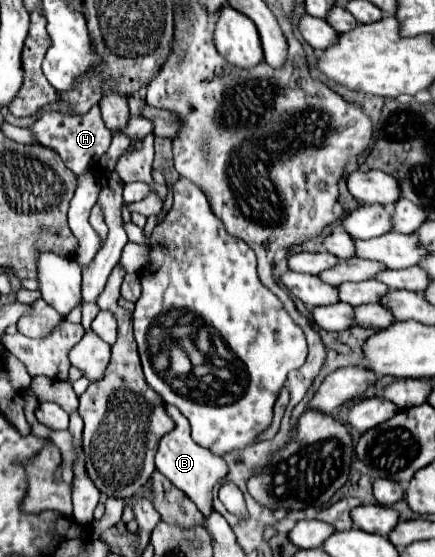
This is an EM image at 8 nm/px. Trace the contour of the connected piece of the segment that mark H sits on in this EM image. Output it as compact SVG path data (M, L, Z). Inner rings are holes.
M94 106L90 112L86 114L68 114L68 112L60 112L60 110L44 110L40 120L36 120L30 126L32 134L40 140L40 144L54 148L62 162L74 172L74 174L82 174L86 172L90 166L98 166L100 156L108 150L112 134L110 130L104 126L104 120L100 116L100 108Z

